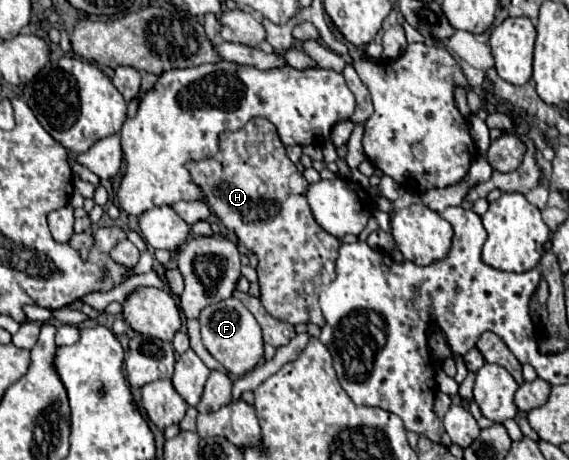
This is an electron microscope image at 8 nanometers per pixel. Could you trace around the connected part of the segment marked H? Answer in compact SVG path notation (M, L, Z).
M253 117L239 131L219 139L219 153L205 161L189 161L191 179L203 189L209 209L233 229L239 241L259 257L257 275L265 309L291 325L325 325L319 297L325 283L333 281L333 263L339 239L323 231L307 205L307 181L285 155L285 147L273 123Z

